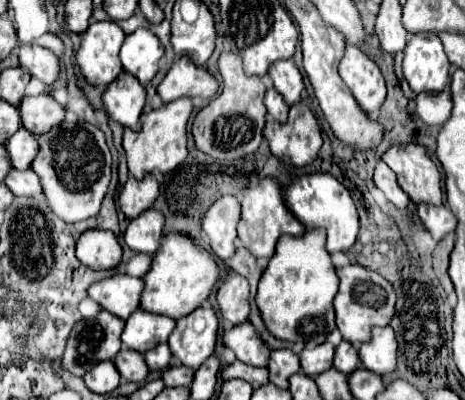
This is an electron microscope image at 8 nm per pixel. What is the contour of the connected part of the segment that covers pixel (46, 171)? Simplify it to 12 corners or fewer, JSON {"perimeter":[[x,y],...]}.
{"perimeter":[[63,123],[31,169],[67,223],[99,215],[111,181],[101,129]]}

